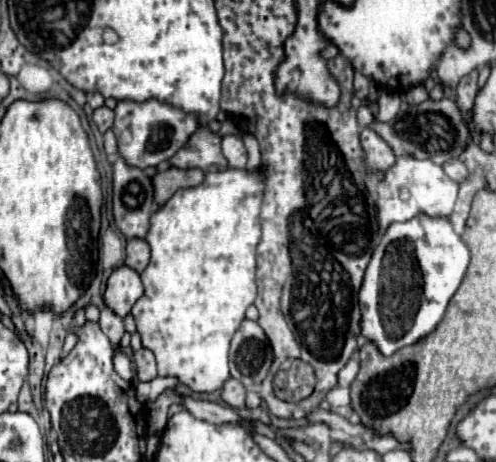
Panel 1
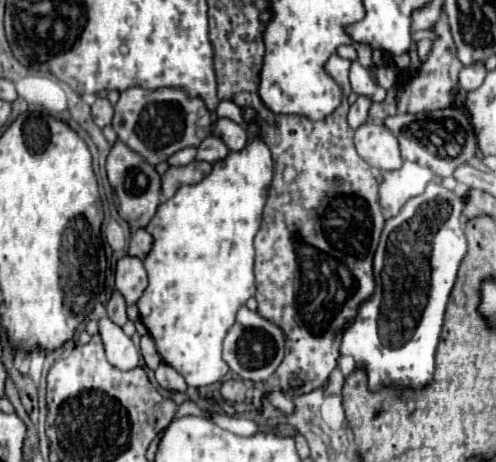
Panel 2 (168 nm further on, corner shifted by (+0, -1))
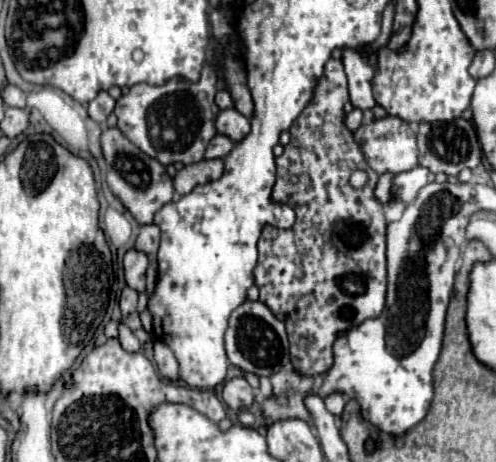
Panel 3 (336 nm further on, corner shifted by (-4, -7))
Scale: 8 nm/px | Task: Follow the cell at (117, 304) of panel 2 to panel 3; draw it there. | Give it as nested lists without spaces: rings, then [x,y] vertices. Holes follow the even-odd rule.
[[[125,288],[123,294],[121,294],[121,300],[119,300],[119,306],[121,306],[123,318],[129,316],[131,312],[135,312],[135,308],[137,308],[137,292],[131,290],[131,288]]]

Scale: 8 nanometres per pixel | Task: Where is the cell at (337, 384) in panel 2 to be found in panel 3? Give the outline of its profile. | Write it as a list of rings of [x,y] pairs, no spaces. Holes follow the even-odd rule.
[[[333,392],[333,394],[329,394],[325,398],[325,406],[327,406],[327,410],[331,414],[337,414],[339,416],[343,412],[343,406],[345,406],[345,396],[341,392]]]

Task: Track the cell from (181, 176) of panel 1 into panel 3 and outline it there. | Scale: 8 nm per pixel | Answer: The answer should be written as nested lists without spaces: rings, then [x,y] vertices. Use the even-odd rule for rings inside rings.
[[[201,160],[195,164],[187,164],[183,166],[177,176],[173,178],[173,186],[177,194],[187,194],[191,192],[197,184],[205,184],[211,180],[221,178],[223,174],[223,160]]]

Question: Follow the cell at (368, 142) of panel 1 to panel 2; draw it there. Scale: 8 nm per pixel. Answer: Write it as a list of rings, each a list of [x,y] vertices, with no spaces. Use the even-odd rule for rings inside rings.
[[[365,122],[355,130],[355,148],[373,168],[385,172],[403,164],[395,134],[381,122]]]

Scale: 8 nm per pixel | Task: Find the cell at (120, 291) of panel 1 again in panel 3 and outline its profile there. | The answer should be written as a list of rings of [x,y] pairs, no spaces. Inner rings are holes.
[[[129,250],[123,258],[125,280],[129,288],[135,288],[139,294],[145,292],[145,272],[147,272],[147,256],[137,250]]]

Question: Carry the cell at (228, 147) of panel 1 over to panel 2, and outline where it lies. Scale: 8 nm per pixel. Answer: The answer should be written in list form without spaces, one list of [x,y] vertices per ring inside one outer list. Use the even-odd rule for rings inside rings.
[[[217,118],[215,122],[215,134],[227,144],[229,150],[239,152],[247,144],[247,132],[241,124],[229,120],[229,118]]]

